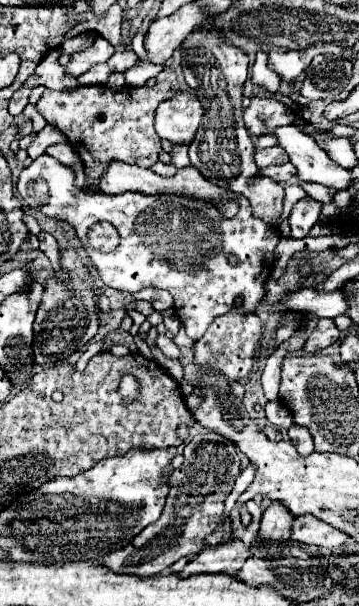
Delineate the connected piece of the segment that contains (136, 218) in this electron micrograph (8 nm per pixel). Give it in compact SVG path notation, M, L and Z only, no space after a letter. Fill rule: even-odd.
M47 153L25 167L17 181L25 207L67 221L79 239L99 221L107 221L119 231L119 247L115 253L87 253L109 287L125 293L135 293L145 287L169 291L179 321L193 341L205 335L215 317L231 311L235 297L243 297L241 313L255 313L259 301L265 297L265 281L275 267L273 251L281 237L275 235L273 225L253 217L244 196L226 189L227 195L239 202L239 213L233 219L223 219L213 205L191 197L143 193L93 195L87 191L75 197L73 187L73 171ZM227 255L237 255L239 263L231 265Z

